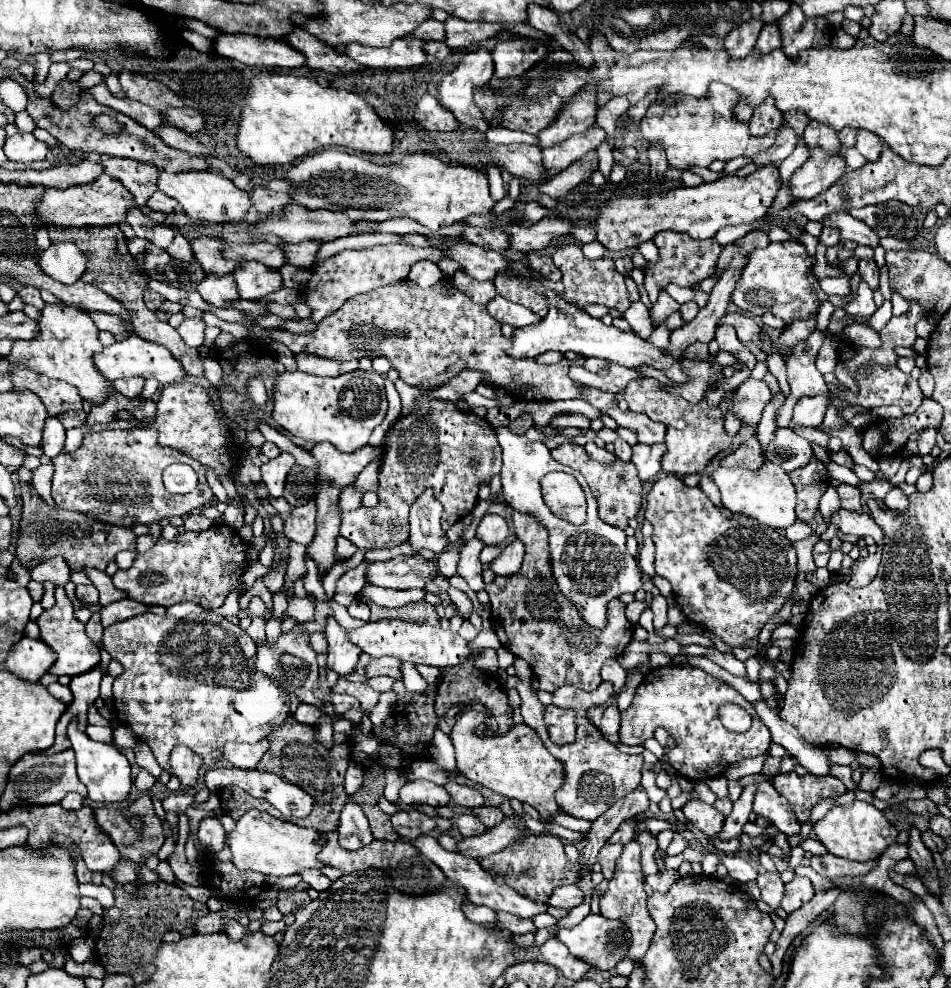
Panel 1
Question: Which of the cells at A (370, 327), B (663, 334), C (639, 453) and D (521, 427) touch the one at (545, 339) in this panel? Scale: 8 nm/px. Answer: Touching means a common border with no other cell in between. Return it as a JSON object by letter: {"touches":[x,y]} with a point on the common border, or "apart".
{"A":{"touches":[516,355]},"B":{"touches":[654,345]},"C":"apart","D":"apart"}

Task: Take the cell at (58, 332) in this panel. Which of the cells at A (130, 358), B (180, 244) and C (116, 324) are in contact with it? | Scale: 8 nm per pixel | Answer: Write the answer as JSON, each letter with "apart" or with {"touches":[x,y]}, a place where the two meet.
{"A":{"touches":[97,369]},"B":"apart","C":{"touches":[93,321]}}

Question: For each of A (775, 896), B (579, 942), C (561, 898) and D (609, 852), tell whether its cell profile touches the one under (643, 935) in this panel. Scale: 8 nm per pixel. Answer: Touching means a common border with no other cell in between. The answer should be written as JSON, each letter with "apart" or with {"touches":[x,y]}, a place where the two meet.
{"A":"apart","B":{"touches":[625,924]},"C":"apart","D":{"touches":[616,862]}}

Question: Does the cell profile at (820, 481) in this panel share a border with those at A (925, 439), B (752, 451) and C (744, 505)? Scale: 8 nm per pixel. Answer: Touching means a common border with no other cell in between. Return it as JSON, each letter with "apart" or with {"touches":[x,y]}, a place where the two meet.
{"A":"apart","B":"apart","C":{"touches":[796,495]}}

